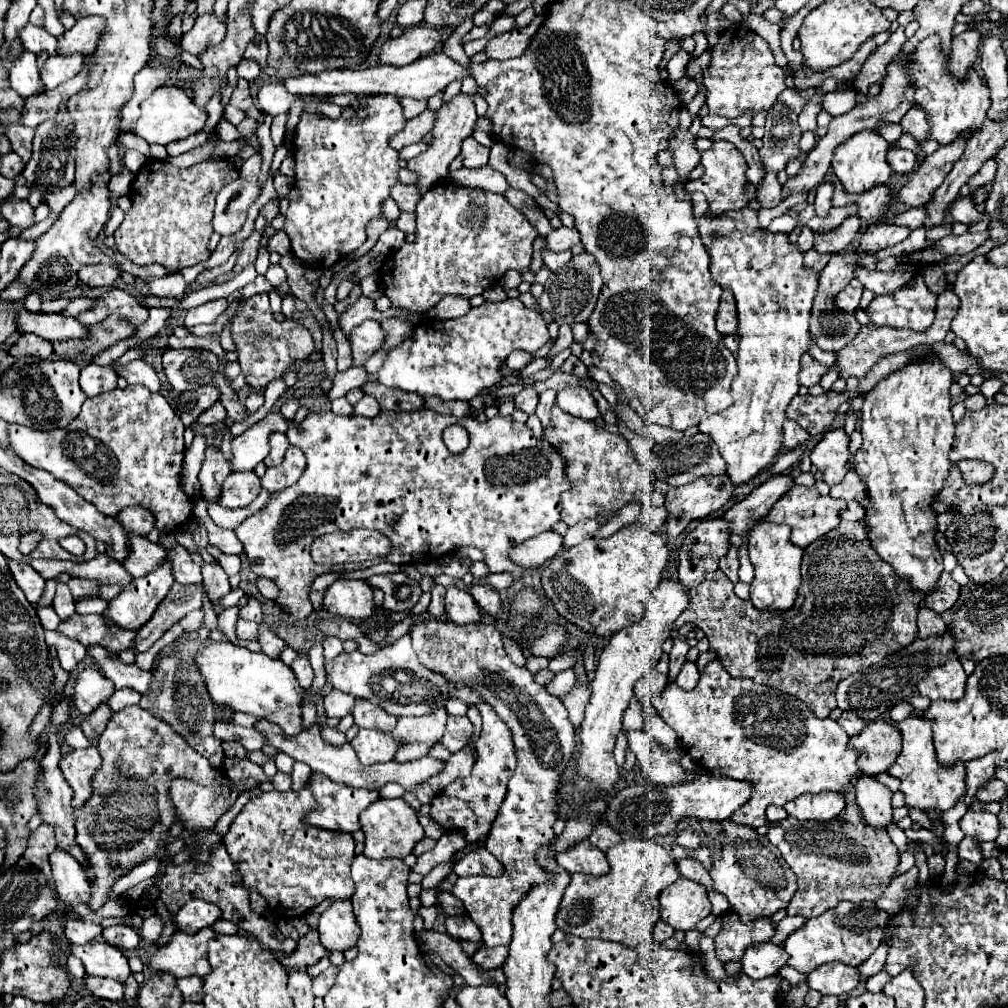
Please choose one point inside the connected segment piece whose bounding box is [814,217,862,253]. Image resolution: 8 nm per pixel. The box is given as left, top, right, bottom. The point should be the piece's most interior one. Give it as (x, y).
(841, 238)

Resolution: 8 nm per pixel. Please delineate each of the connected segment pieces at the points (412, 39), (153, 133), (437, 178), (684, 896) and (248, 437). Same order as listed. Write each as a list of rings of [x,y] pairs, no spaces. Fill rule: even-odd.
[[[426,25],[410,27],[400,37],[388,39],[382,47],[382,53],[378,55],[380,65],[410,65],[418,57],[424,57],[432,53],[440,43],[444,43],[450,37],[452,31],[446,29],[432,29]]]
[[[176,85],[156,89],[146,101],[142,101],[140,107],[142,107],[142,115],[138,119],[138,125],[136,125],[134,133],[138,137],[146,139],[148,143],[168,145],[172,141],[186,139],[186,137],[190,137],[194,133],[200,133],[206,127],[206,121],[208,121],[208,111],[196,107],[192,103],[192,99],[186,95],[186,91],[176,87]]]
[[[460,93],[456,95],[450,103],[446,103],[434,117],[434,127],[432,127],[432,141],[428,145],[428,149],[424,153],[420,153],[418,157],[408,161],[408,169],[414,171],[418,175],[416,187],[420,189],[420,193],[426,193],[426,189],[432,189],[434,185],[438,185],[440,181],[444,181],[450,173],[450,163],[454,161],[454,157],[460,153],[460,143],[462,139],[466,139],[468,135],[472,135],[474,131],[474,121],[476,121],[476,109],[474,103],[468,95]]]
[[[678,877],[660,893],[660,919],[676,931],[690,931],[710,915],[708,891],[700,883]]]
[[[268,413],[262,421],[252,425],[248,431],[232,439],[234,459],[230,461],[232,471],[248,471],[254,469],[270,451],[268,435],[272,431],[288,429],[288,421],[280,413]]]

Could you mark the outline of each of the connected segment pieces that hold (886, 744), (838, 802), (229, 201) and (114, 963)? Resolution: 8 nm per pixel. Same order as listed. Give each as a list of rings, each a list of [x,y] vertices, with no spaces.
[[[874,721],[868,723],[862,733],[854,735],[848,747],[864,751],[864,755],[858,759],[858,767],[862,769],[862,773],[878,775],[888,771],[892,761],[898,757],[902,749],[902,737],[896,725],[890,725],[886,721]]]
[[[822,791],[822,793],[802,793],[794,801],[786,803],[784,809],[790,817],[812,819],[812,821],[832,821],[844,809],[844,795]]]
[[[256,153],[240,167],[240,179],[228,183],[216,195],[214,231],[220,235],[234,235],[246,221],[248,207],[258,199],[258,175],[262,157]]]
[[[102,941],[72,945],[72,955],[82,959],[86,973],[94,977],[110,977],[118,983],[124,983],[132,973],[128,967],[128,957],[116,947]]]

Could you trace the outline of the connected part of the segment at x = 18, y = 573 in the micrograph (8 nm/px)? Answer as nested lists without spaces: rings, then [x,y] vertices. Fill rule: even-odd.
[[[10,559],[10,573],[12,573],[16,585],[24,591],[26,599],[28,599],[32,605],[36,605],[36,601],[38,601],[38,599],[42,597],[42,593],[44,593],[44,583],[46,583],[46,581],[44,581],[28,563],[24,563],[24,561],[14,561],[14,559]]]

